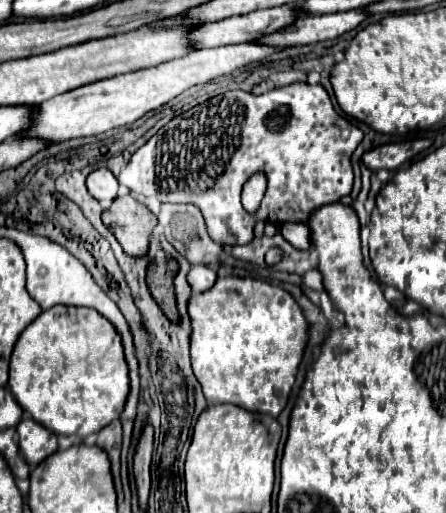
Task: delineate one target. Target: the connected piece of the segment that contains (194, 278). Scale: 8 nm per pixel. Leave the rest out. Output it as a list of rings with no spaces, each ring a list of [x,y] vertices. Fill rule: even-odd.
[[[203,264],[191,266],[191,270],[187,272],[187,282],[193,292],[209,290],[209,286],[213,286],[213,280],[217,280],[217,274],[209,266],[203,266]]]

